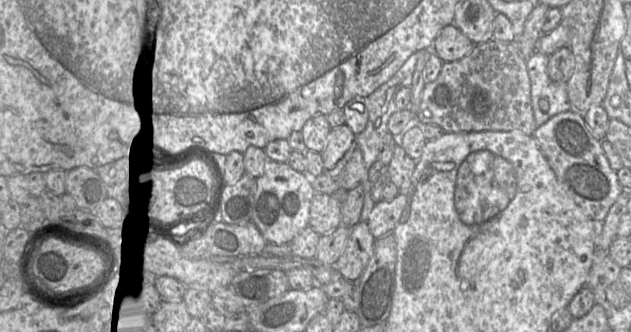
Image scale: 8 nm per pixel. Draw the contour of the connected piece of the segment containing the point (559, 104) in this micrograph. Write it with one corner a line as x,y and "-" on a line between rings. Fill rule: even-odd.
537,51
526,60
533,114
537,126
556,114
572,109
566,83
556,82
550,78
548,61
548,55

